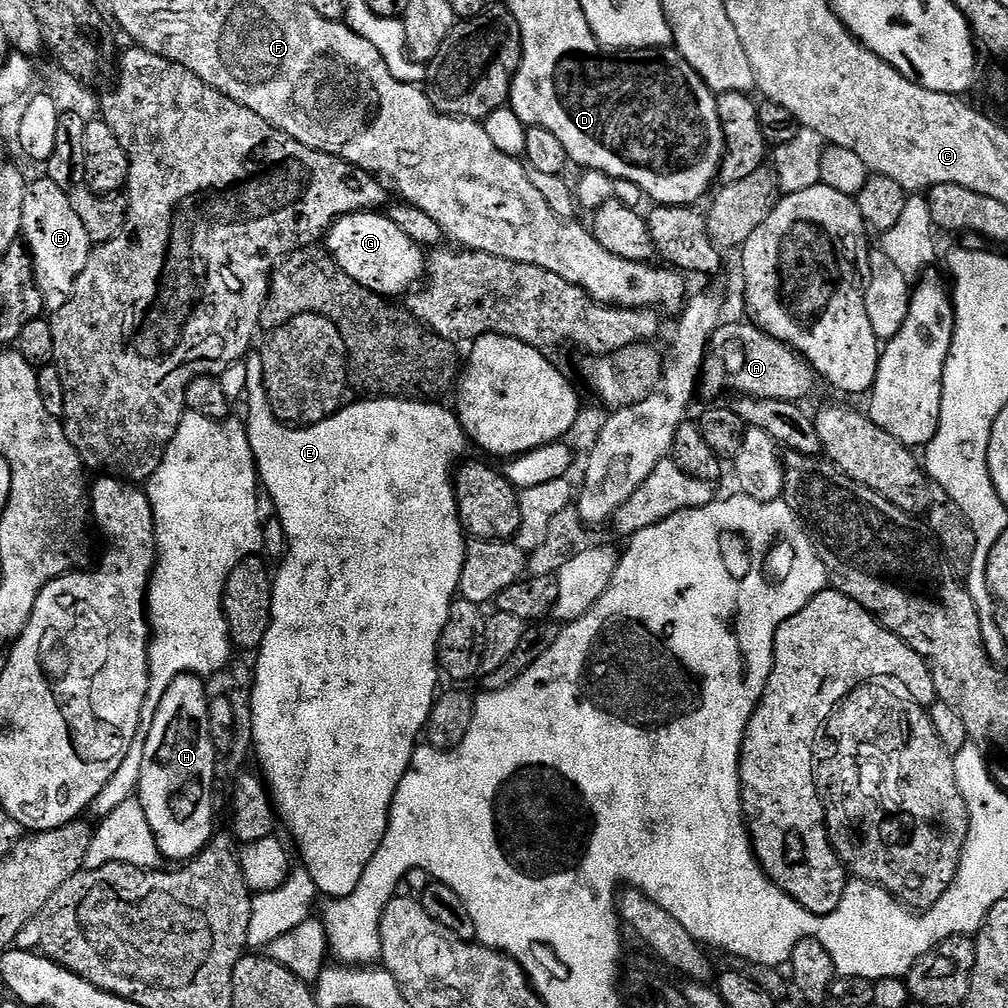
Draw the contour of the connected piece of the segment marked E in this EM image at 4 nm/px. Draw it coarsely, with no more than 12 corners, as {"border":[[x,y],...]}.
{"border":[[247,357],[288,553],[254,756],[354,894],[466,558],[440,402],[309,428]]}

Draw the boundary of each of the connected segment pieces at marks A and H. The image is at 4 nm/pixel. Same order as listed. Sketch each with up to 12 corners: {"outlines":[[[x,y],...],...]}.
{"outlines":[[[751,322],[721,324],[702,392],[804,402],[818,377]],[[166,686],[138,799],[161,857],[187,862],[214,835],[209,693]]]}

